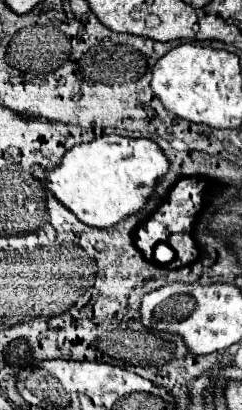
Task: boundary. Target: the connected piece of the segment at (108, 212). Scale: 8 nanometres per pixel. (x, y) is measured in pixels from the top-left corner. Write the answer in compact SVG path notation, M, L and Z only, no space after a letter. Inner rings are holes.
M103 135L69 149L61 165L49 169L47 187L79 221L91 227L113 227L149 203L159 179L167 175L169 167L169 159L151 139Z

